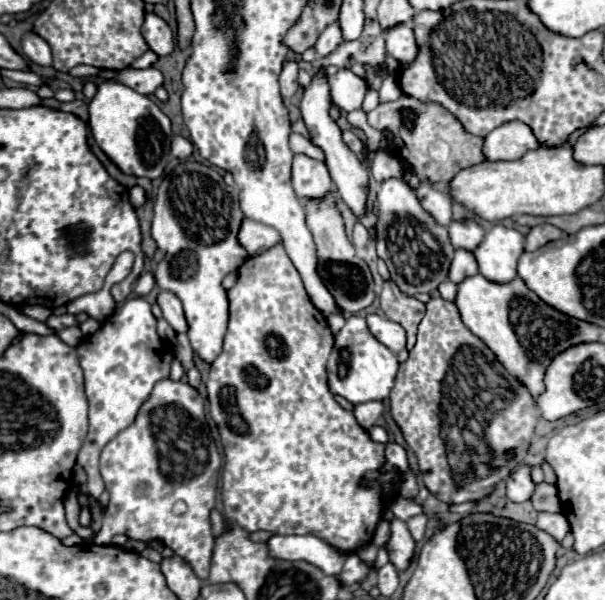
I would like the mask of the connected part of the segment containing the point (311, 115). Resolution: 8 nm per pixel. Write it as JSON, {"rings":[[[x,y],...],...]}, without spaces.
{"rings":[[[320,73],[320,75],[314,75],[310,87],[304,89],[304,97],[300,103],[302,119],[310,131],[310,141],[314,145],[318,145],[326,155],[326,167],[330,169],[330,177],[334,181],[336,191],[340,193],[344,203],[352,209],[352,213],[358,219],[362,219],[366,213],[366,199],[368,199],[368,169],[358,157],[354,157],[354,153],[350,153],[350,149],[346,149],[346,145],[342,141],[340,127],[328,115],[328,109],[330,109],[330,89],[326,85],[326,75]]]}

